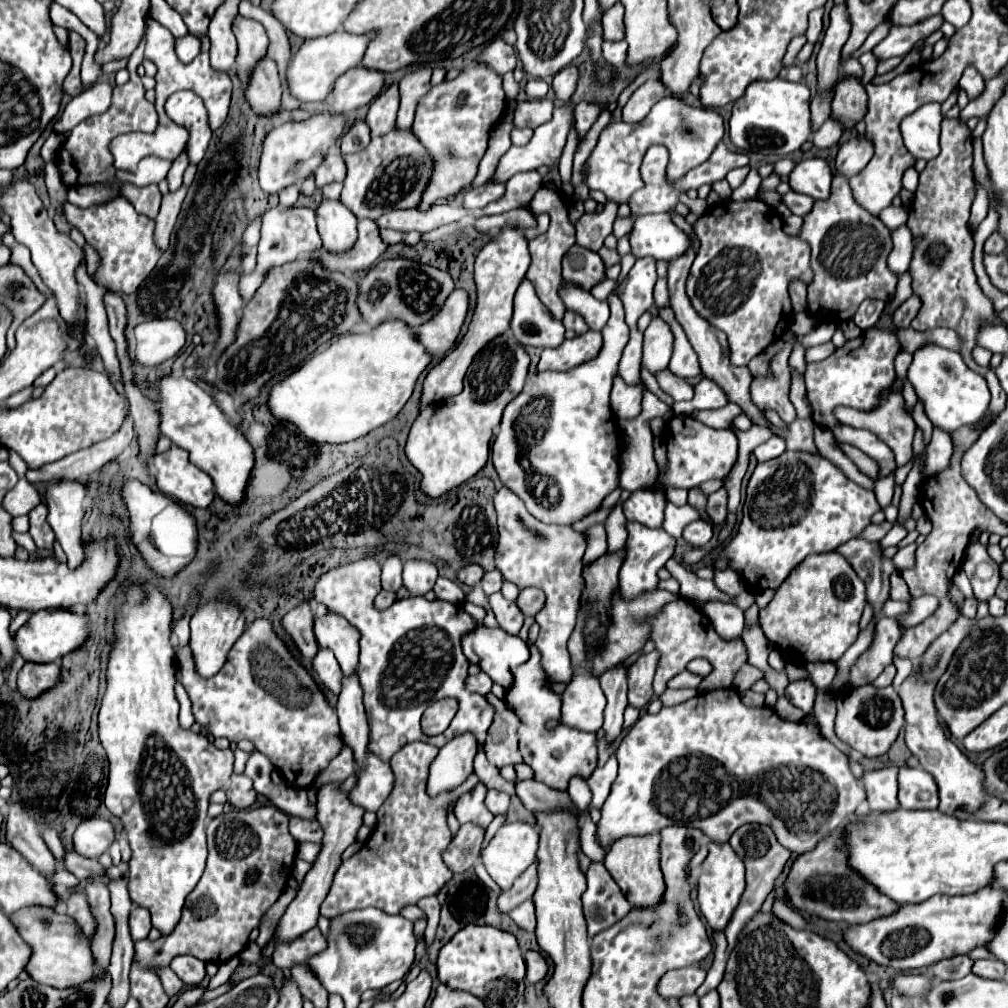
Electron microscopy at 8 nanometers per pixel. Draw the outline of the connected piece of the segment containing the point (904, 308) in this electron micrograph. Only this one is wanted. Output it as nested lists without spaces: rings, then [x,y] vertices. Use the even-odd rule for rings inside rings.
[[[911,296],[909,300],[905,300],[905,302],[895,310],[895,314],[893,314],[893,324],[895,324],[897,328],[909,328],[911,320],[917,316],[919,308],[921,308],[921,300],[919,300],[917,296]]]

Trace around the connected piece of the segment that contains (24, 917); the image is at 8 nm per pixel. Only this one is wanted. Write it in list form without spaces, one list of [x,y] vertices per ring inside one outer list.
[[[23,908],[11,916],[11,922],[17,926],[17,932],[25,942],[33,948],[31,960],[27,964],[27,972],[39,984],[47,984],[53,988],[77,988],[85,982],[99,980],[103,976],[103,968],[97,966],[91,952],[91,938],[85,938],[77,924],[67,914],[59,914],[49,908]]]

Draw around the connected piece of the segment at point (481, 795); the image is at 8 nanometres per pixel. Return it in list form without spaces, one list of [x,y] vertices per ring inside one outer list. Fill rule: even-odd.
[[[479,782],[477,788],[465,796],[461,796],[453,808],[453,814],[457,816],[459,824],[465,822],[477,822],[477,826],[487,828],[493,820],[493,814],[485,808],[483,800],[485,800],[485,786]]]

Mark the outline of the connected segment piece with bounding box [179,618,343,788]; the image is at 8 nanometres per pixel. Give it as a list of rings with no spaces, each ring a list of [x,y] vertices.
[[[265,618],[255,620],[231,648],[223,670],[209,680],[197,678],[189,646],[185,646],[179,652],[183,686],[193,702],[193,714],[197,722],[203,726],[207,724],[213,736],[225,736],[231,742],[251,740],[255,748],[273,762],[289,786],[307,788],[343,746],[339,736],[339,722],[321,690],[313,694],[313,702],[309,702],[309,706],[297,706],[297,710],[293,710],[293,706],[277,702],[273,694],[265,694],[265,690],[257,686],[249,658],[253,658],[253,650],[257,650],[257,646],[269,646],[273,638],[277,638],[277,634],[273,632],[271,622]]]

